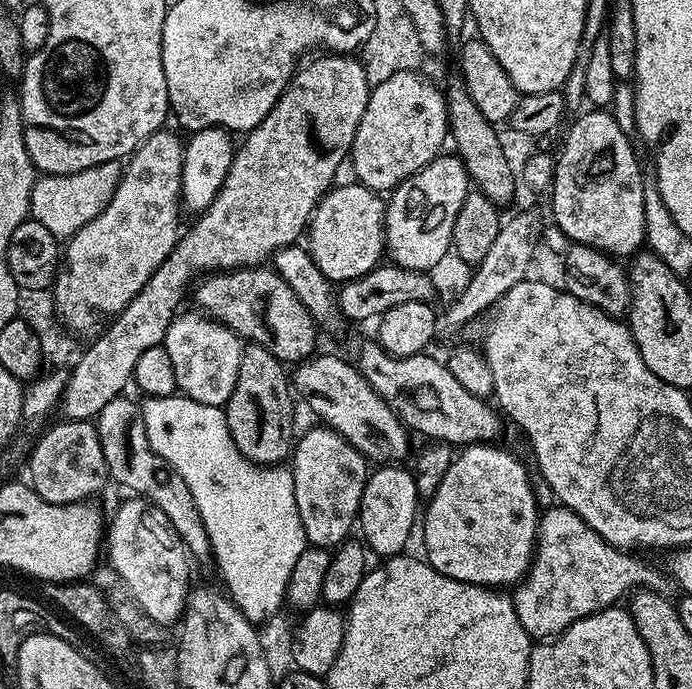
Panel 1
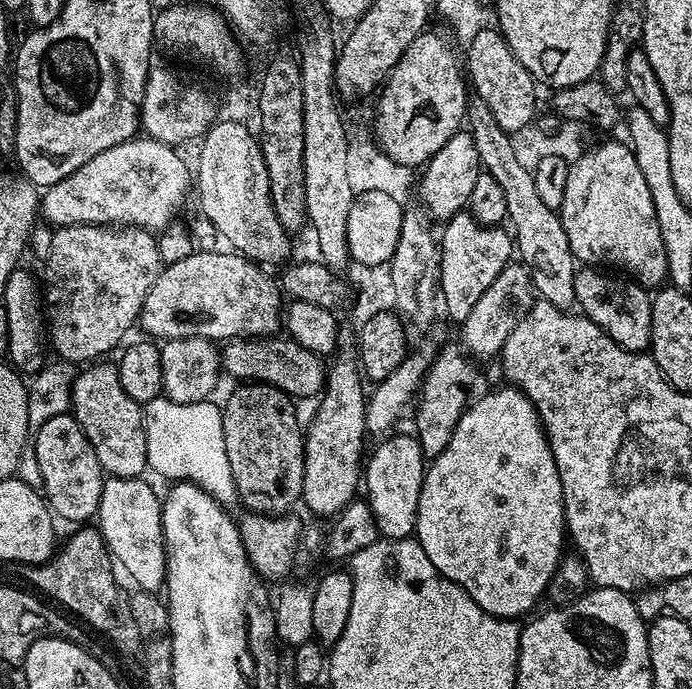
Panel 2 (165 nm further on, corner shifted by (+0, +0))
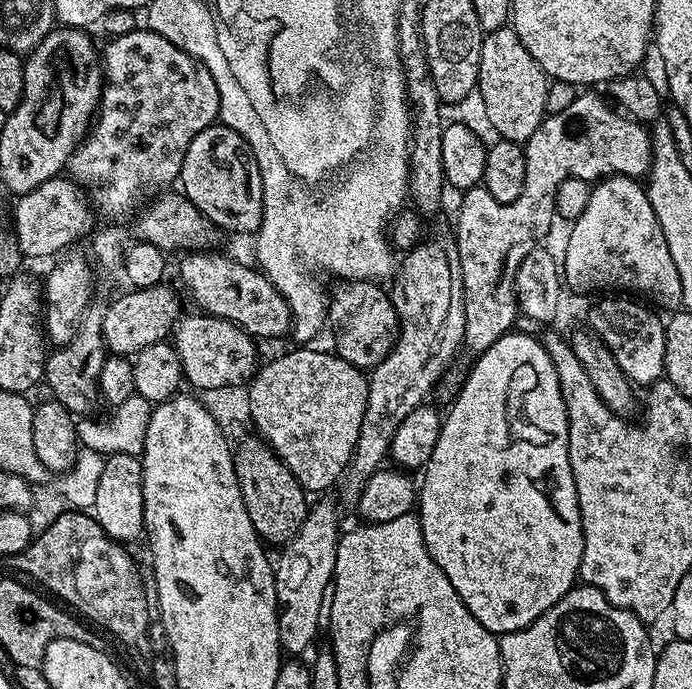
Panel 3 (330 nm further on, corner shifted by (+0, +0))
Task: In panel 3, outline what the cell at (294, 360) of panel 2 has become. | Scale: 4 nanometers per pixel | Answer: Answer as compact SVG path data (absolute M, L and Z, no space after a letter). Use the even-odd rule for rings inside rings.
M207 314L195 315L181 315L170 337L184 371L184 380L198 390L243 385L251 381L258 364L257 341L228 320Z

